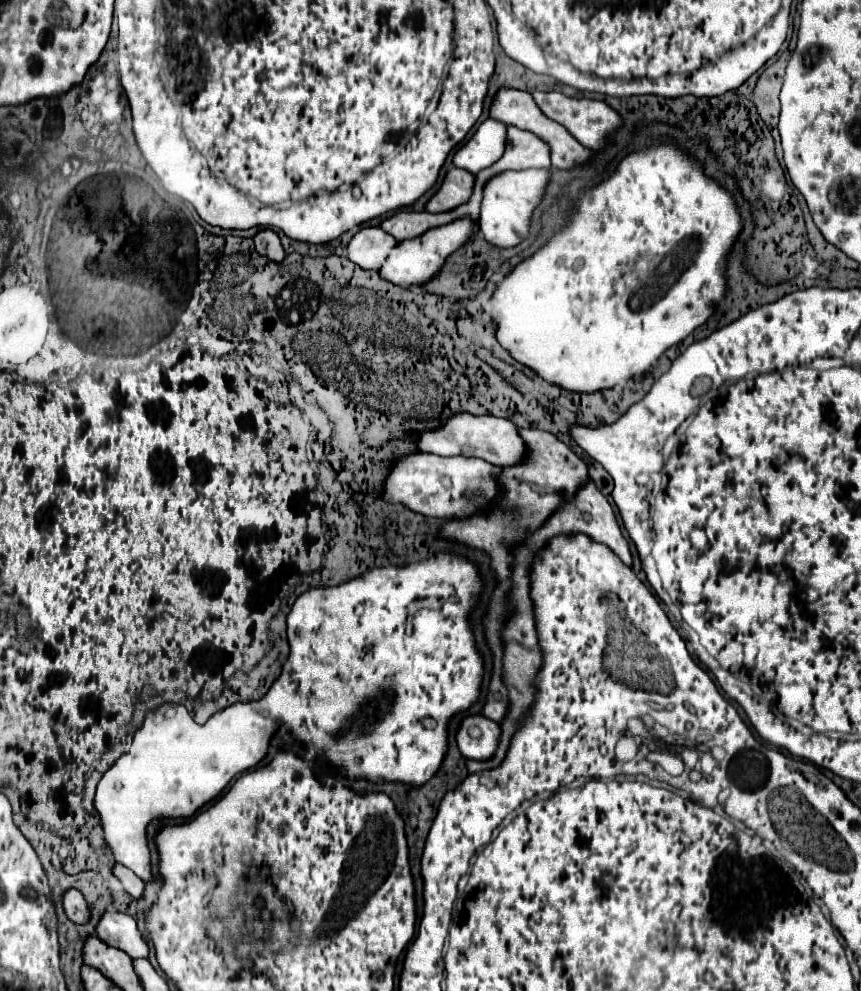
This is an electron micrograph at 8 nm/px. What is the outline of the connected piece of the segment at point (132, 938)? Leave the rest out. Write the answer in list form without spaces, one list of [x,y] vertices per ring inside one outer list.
[[[105,912],[97,926],[97,932],[105,944],[127,952],[131,958],[149,956],[149,942],[145,934],[137,928],[133,916],[121,912]]]

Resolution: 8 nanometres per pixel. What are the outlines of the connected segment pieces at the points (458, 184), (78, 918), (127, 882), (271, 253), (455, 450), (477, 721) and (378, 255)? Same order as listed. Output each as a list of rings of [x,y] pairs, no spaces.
[[[451,168],[439,188],[439,192],[427,202],[427,212],[449,212],[473,194],[473,176],[463,168]]]
[[[67,890],[65,892],[65,898],[63,898],[63,908],[65,908],[65,914],[71,922],[75,924],[87,924],[89,918],[91,918],[91,912],[89,912],[89,906],[87,906],[87,900],[83,898],[83,894],[79,890]]]
[[[117,864],[115,870],[113,870],[113,874],[115,874],[115,878],[123,884],[123,888],[125,888],[127,894],[131,894],[133,898],[143,898],[145,884],[143,884],[143,880],[139,880],[139,878],[129,870],[129,868]]]
[[[261,230],[253,240],[255,240],[255,248],[261,256],[267,256],[269,260],[273,260],[277,264],[285,258],[285,250],[279,242],[279,236],[273,230]]]
[[[451,416],[451,420],[443,428],[425,432],[423,440],[417,440],[417,446],[421,448],[421,452],[431,452],[439,456],[473,456],[495,466],[513,466],[527,458],[527,444],[525,440],[521,440],[517,426],[497,416]]]
[[[467,716],[457,732],[457,746],[465,758],[491,760],[501,738],[501,728],[485,716]]]
[[[379,226],[361,228],[347,246],[347,258],[365,270],[381,270],[389,252],[397,246],[397,240]]]

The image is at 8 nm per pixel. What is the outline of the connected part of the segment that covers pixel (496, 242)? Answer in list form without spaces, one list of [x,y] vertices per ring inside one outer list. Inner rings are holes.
[[[509,170],[487,182],[481,204],[481,232],[491,246],[515,248],[527,240],[533,210],[541,204],[549,180],[549,170]]]

